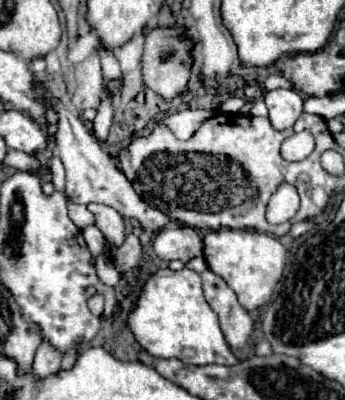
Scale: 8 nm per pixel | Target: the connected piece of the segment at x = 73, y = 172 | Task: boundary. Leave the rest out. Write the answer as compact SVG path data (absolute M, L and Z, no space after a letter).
M56 103L54 107L60 113L60 123L58 123L58 133L56 133L56 149L58 149L58 155L64 163L64 167L66 167L66 195L72 201L82 203L82 205L88 205L88 203L110 205L122 217L140 221L144 225L142 237L146 237L146 241L154 233L158 233L162 227L166 227L170 223L170 219L164 217L166 213L162 213L160 209L152 209L146 201L142 201L138 197L132 183L123 174L119 162L114 157L110 157L108 153L104 153L102 145L90 135L90 131L80 121L80 117L76 117L68 109L64 109L62 103Z

